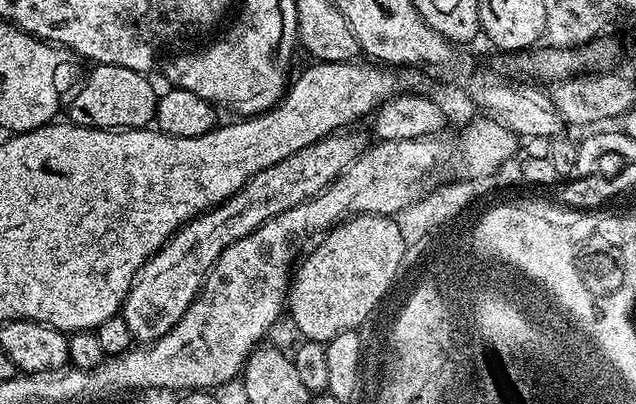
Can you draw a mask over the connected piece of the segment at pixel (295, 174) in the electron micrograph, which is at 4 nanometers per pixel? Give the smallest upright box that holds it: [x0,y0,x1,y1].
[122,134,366,346]

